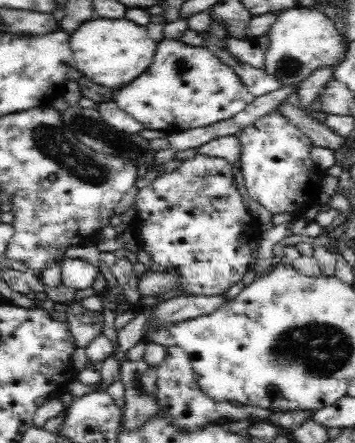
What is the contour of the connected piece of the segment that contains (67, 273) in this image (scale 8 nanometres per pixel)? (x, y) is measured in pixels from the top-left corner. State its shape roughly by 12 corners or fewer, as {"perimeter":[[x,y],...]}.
{"perimeter":[[85,259],[61,263],[61,285],[91,288],[101,270]]}

